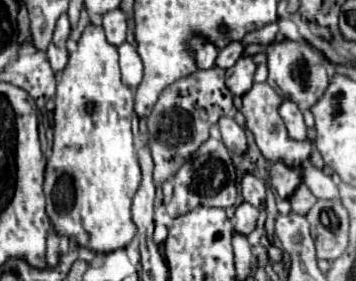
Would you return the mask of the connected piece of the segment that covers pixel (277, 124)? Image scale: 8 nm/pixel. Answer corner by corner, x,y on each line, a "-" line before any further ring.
254,83
252,89
242,95
240,111
244,113
246,127
252,131
256,145
268,163
284,163
288,167
298,167
302,161
306,161
310,157
312,145
310,145
310,141
294,141
286,133
286,125
278,113
278,107
282,105
282,101
284,101
282,95
278,95
278,91
274,87
270,87
268,83

